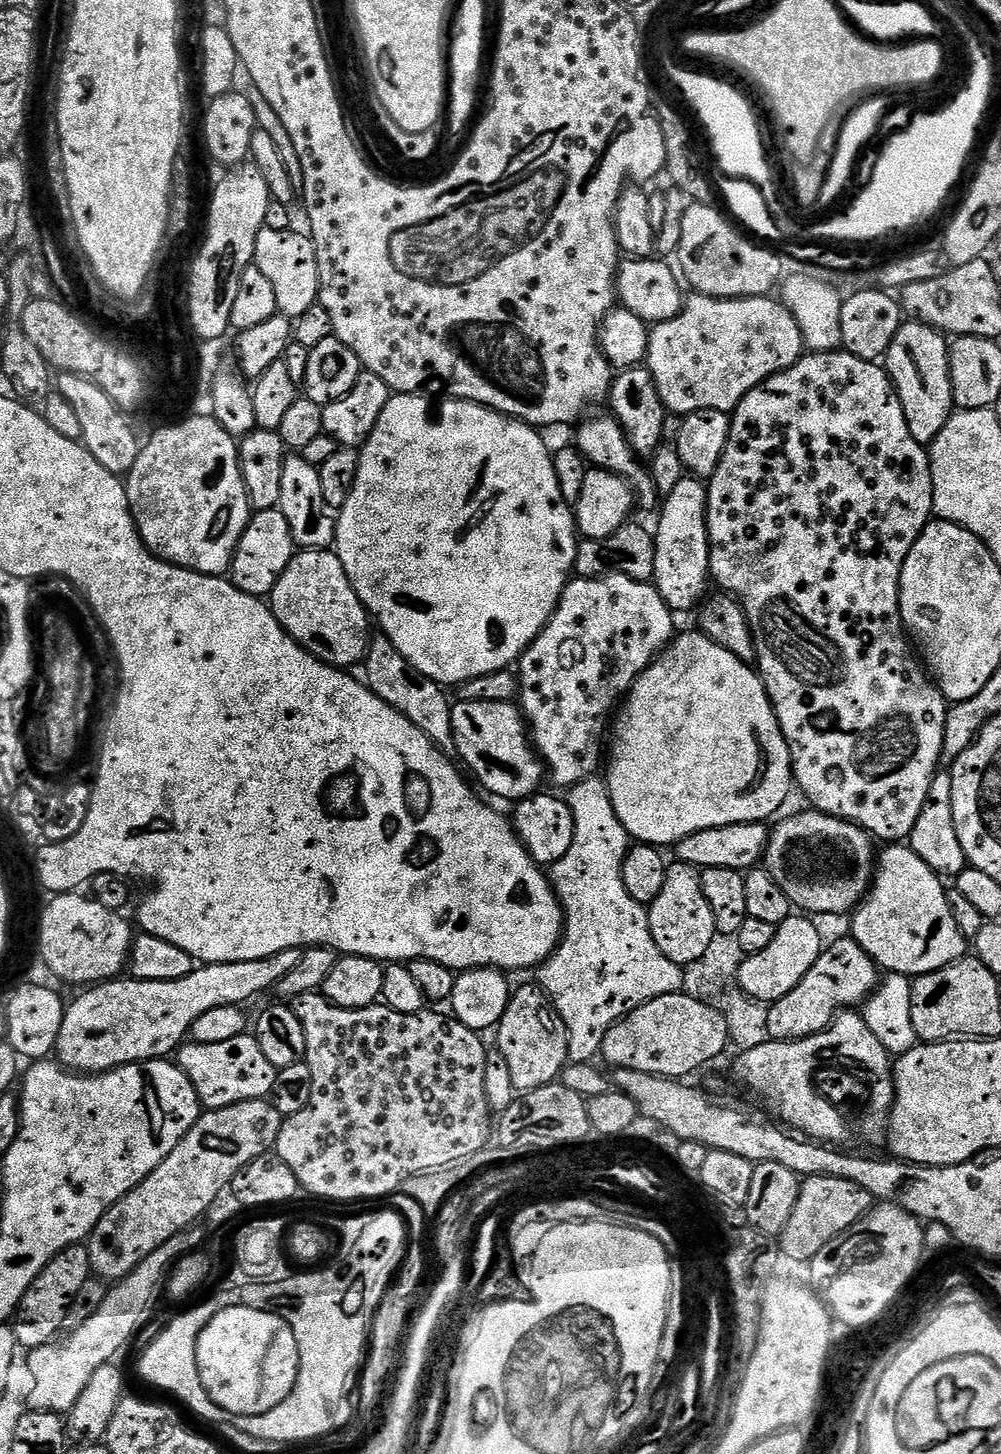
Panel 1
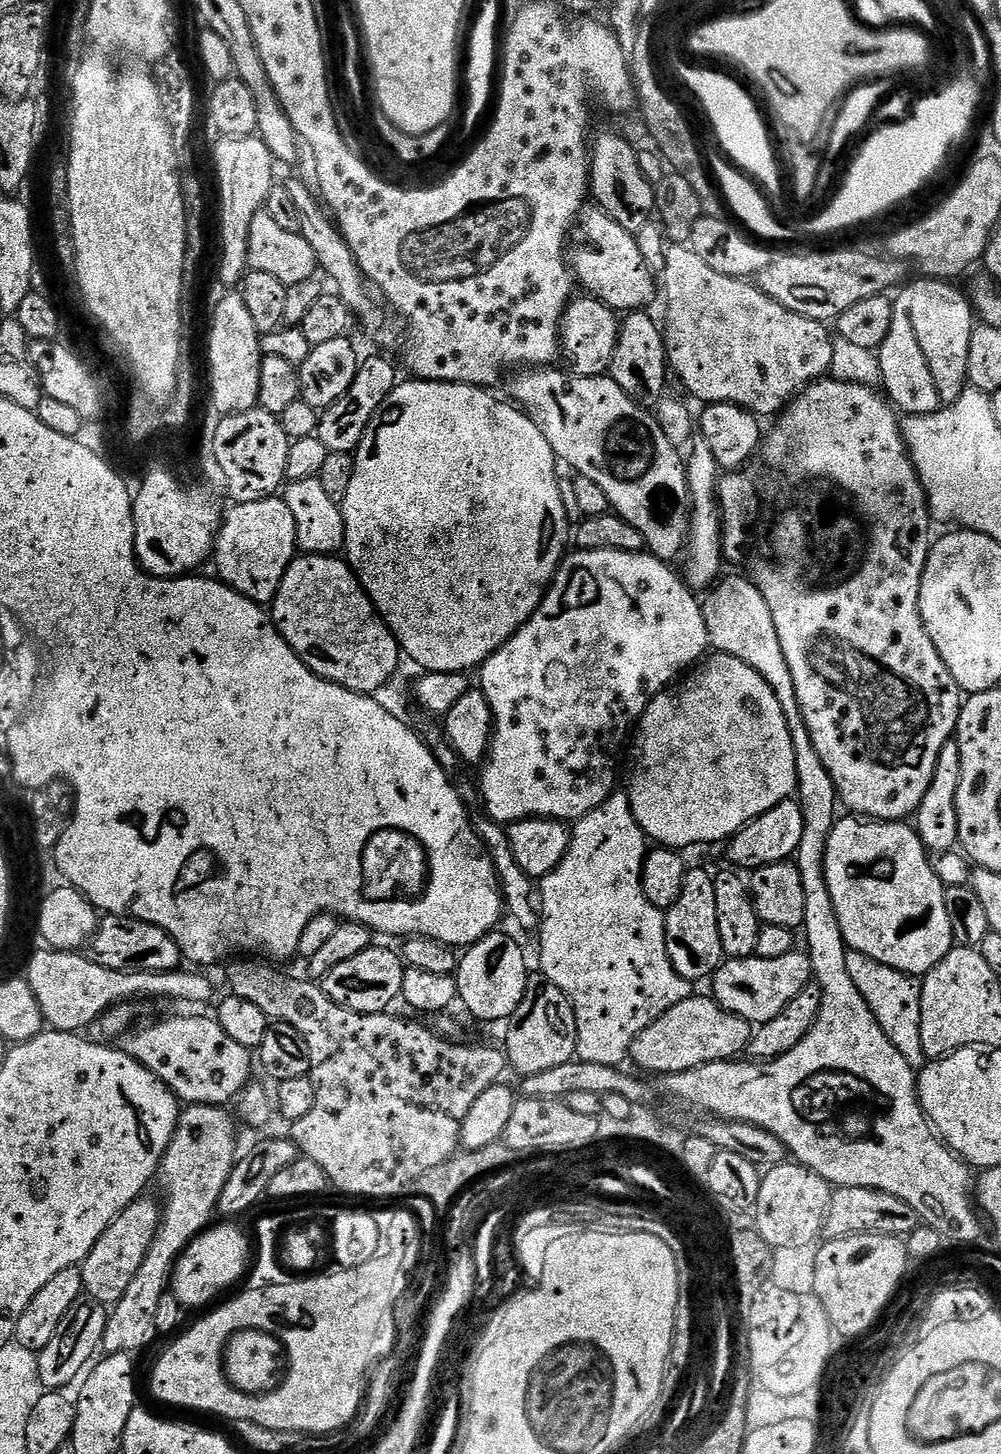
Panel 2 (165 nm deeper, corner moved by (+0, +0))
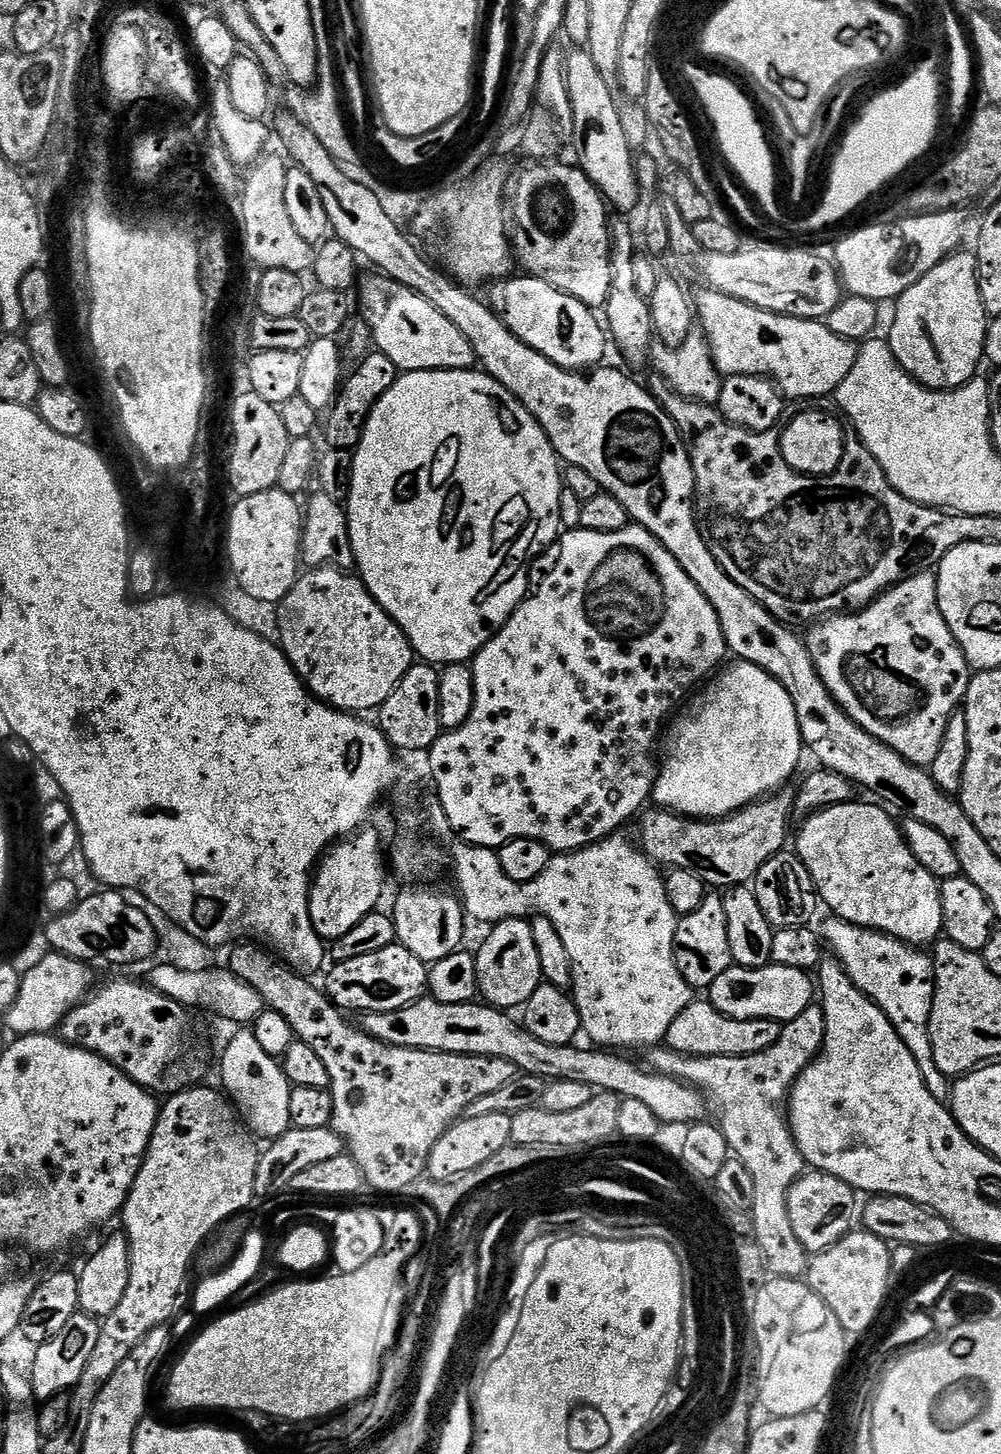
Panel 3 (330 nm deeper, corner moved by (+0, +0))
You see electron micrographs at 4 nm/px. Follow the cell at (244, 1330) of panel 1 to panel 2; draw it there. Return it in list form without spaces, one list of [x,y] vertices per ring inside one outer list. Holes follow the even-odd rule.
[[[238,1328],[228,1334],[220,1350],[220,1376],[228,1390],[248,1396],[266,1398],[276,1394],[290,1378],[290,1346],[286,1344],[286,1332],[274,1332],[268,1328]]]

